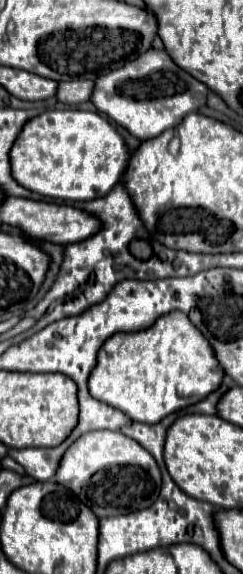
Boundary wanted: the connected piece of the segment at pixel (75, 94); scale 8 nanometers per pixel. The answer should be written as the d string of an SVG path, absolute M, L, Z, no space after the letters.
M71 79L60 82L58 83L56 97L62 103L76 105L76 103L82 103L82 101L88 101L90 99L92 87L94 87L94 83L92 83L92 80L87 79Z

